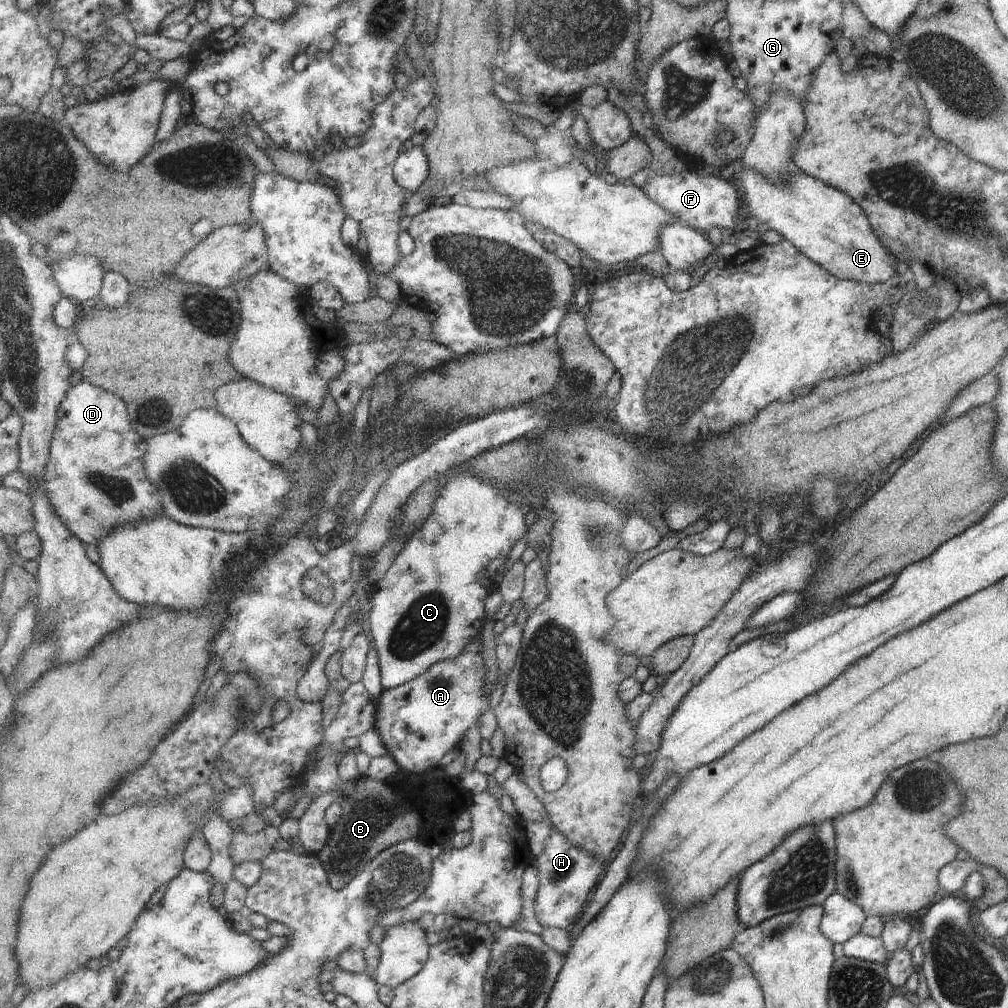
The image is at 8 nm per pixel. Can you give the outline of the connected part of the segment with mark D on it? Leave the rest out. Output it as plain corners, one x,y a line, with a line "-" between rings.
85,380
69,389
64,404
60,406
44,474
44,488
56,513
74,536
77,535
85,544
94,544
97,547
100,539
104,539
116,527
133,523
144,514
163,514
162,498
145,470
147,453
148,442
132,425
128,405
123,398

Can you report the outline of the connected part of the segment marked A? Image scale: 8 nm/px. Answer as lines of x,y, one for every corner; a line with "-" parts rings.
479,637
456,659
439,661
407,684
382,690
377,698
376,732
387,748
388,754
397,760
402,769
416,774
427,772
437,762
441,762
441,758
447,752
459,747
465,732
478,724
485,712
492,710
491,696
485,692
487,672
489,670
485,666
485,644

